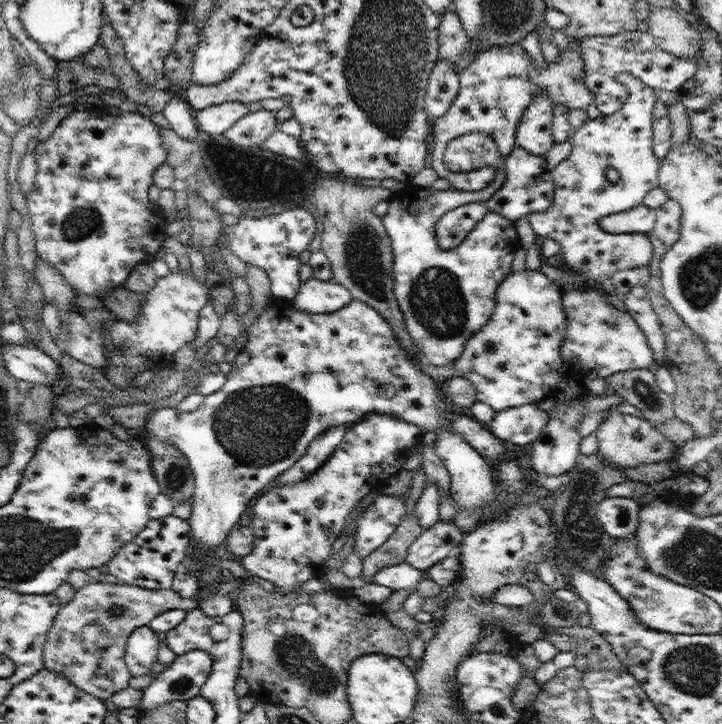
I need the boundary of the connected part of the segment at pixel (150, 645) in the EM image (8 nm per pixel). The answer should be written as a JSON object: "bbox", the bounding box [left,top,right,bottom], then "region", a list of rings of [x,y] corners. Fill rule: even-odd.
{"bbox":[124,624,160,676],"region":[[[149,624],[135,628],[130,633],[124,656],[130,676],[151,673],[152,664],[158,661],[159,646],[160,639]]]}

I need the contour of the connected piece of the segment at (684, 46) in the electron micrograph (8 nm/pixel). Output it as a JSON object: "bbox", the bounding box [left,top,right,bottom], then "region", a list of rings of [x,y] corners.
{"bbox":[647,7,702,60],"region":[[[652,7],[647,22],[656,44],[676,58],[688,60],[702,50],[700,28],[691,25],[676,9]]]}

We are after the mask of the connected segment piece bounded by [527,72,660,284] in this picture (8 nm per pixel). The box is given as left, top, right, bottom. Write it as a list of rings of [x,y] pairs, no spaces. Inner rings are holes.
[[[622,72],[617,80],[626,87],[626,104],[614,114],[602,115],[596,119],[588,118],[574,133],[570,134],[569,141],[572,152],[562,160],[549,174],[555,184],[555,195],[552,206],[546,212],[530,213],[527,215],[535,234],[554,239],[560,245],[560,255],[563,266],[578,273],[585,273],[597,284],[622,269],[650,266],[653,251],[652,243],[645,233],[610,234],[602,229],[598,222],[602,216],[616,214],[638,206],[646,193],[658,187],[659,160],[653,148],[653,110],[657,101],[656,94],[642,80],[633,74]],[[611,166],[618,172],[619,179],[612,183],[606,176],[607,167]]]

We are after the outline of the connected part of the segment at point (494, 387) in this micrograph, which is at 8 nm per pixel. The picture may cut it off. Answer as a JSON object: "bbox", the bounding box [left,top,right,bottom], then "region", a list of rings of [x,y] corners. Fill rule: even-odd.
{"bbox":[455,268,567,414],"region":[[[527,268],[508,274],[496,290],[496,305],[491,318],[466,342],[465,350],[455,361],[456,375],[468,378],[474,384],[477,400],[490,405],[495,414],[510,407],[536,404],[559,393],[558,381],[562,379],[560,344],[566,335],[567,324],[561,295],[562,286],[540,270]]]}

